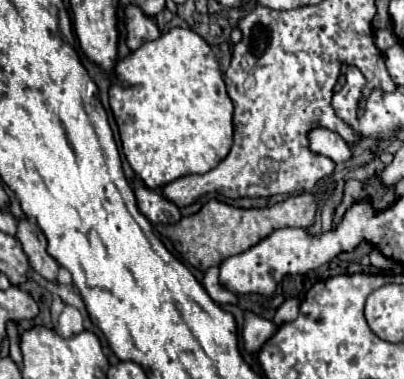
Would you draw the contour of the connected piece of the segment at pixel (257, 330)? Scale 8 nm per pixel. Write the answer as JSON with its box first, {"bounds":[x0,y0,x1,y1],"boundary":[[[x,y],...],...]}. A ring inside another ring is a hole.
{"bounds":[244,311,278,353],"boundary":[[[244,311],[244,345],[250,353],[260,351],[260,347],[266,343],[266,339],[270,339],[274,335],[274,331],[278,329],[276,323],[252,313],[252,311]]]}

